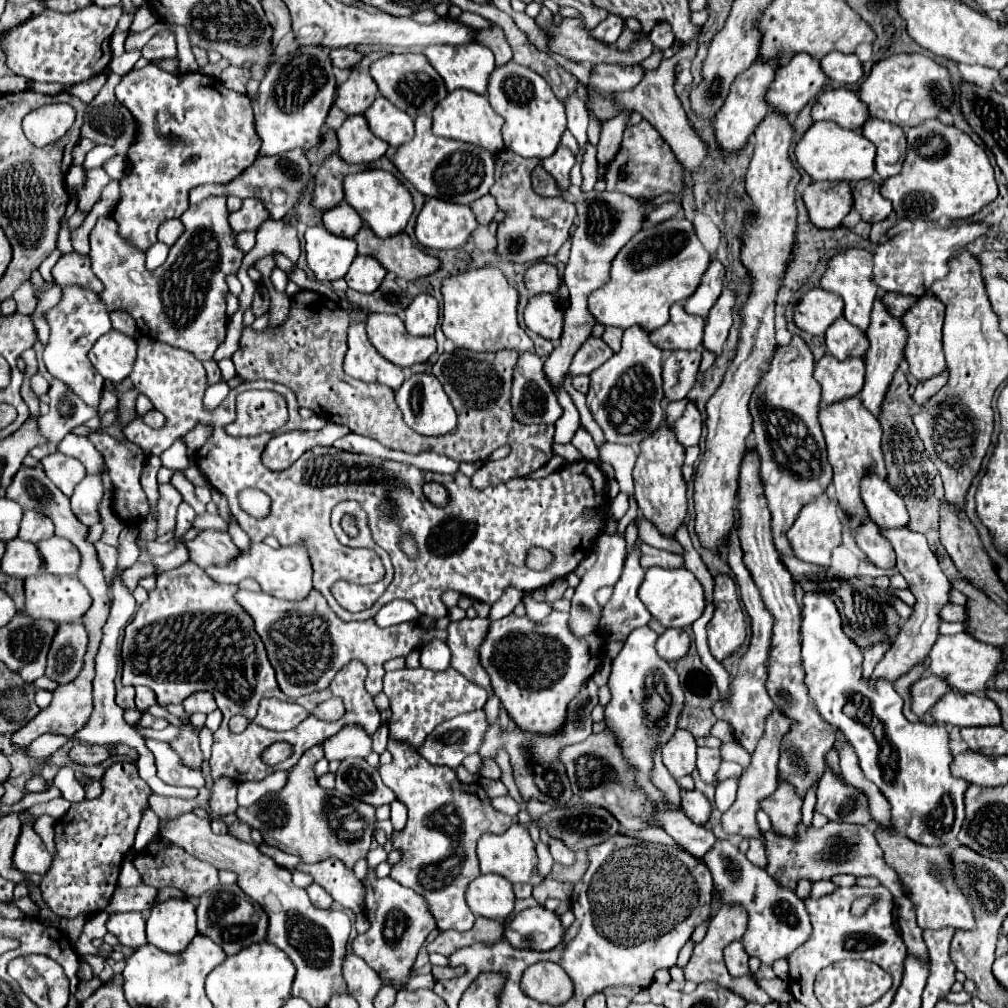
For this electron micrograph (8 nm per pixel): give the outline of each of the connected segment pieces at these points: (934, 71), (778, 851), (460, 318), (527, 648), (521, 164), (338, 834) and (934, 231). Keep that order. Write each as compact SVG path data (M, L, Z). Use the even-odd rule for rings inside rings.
M902 53L902 55L892 55L892 57L886 57L886 59L874 63L870 75L860 85L858 97L862 103L866 103L870 117L898 123L900 127L908 129L908 127L920 125L926 119L936 119L936 115L940 111L948 109L954 99L954 87L950 85L950 77L948 77L946 67L934 63L926 55ZM904 101L910 103L912 111L906 119L898 119L896 109Z
M830 821L822 829L816 829L816 827L806 829L800 823L796 841L782 835L774 835L774 831L764 833L764 837L766 837L766 855L768 855L766 871L788 889L796 889L796 881L802 877L810 881L820 881L820 879L832 879L838 873L850 873L854 877L868 877L868 875L876 877L884 887L888 887L894 899L900 899L904 895L896 871L890 869L884 861L884 855L874 837L874 831L864 825Z
M480 267L470 269L460 275L452 275L442 281L442 297L444 297L444 319L442 331L454 341L456 347L472 349L472 351L530 351L534 349L532 339L520 329L516 319L516 303L518 293L510 287L504 273L496 267Z
M552 611L542 623L516 617L514 613L490 623L490 631L478 651L480 663L488 671L502 707L520 731L534 735L554 735L562 731L568 703L578 695L582 683L594 675L600 663L596 647L592 647L592 641L598 641L596 637L598 635L574 639L568 631L568 613L560 611Z
M510 149L496 153L496 183L490 189L494 193L498 209L504 211L504 219L498 225L498 255L514 263L534 263L556 251L568 241L570 227L576 221L576 207L572 201L554 197L546 199L534 193L530 183L532 169L540 165L538 159L524 159Z
M320 745L308 749L302 759L288 771L288 781L282 791L266 793L258 803L250 807L240 807L236 817L250 827L258 829L264 837L264 843L274 845L286 853L298 855L302 863L318 863L330 857L340 859L348 869L354 867L358 859L364 859L372 843L372 827L376 823L374 807L360 801L344 801L334 797L334 793L324 791L314 775L314 765L324 757ZM354 817L354 821L350 821ZM348 823L360 823L358 827L344 829ZM364 827L364 829L360 829Z
M964 223L964 225L950 225L946 229L928 227L922 235L914 231L902 231L886 241L882 241L874 249L874 271L872 279L880 291L892 291L912 297L922 297L928 293L930 285L942 277L946 277L946 263L950 257L960 251L964 245L972 243L976 237L986 235L988 225L984 223Z

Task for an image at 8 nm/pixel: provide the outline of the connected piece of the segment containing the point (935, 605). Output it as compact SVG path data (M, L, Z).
M880 527L880 535L890 541L890 545L896 553L896 567L898 567L898 571L902 571L902 577L910 583L910 591L916 597L916 605L914 605L914 613L912 613L910 621L902 623L900 633L898 633L896 641L892 643L890 651L886 651L886 655L882 657L878 667L874 669L870 687L874 687L874 681L878 681L878 679L894 683L902 673L906 673L912 667L926 661L930 647L934 645L934 639L938 637L938 625L940 625L938 613L944 605L948 605L948 593L952 589L950 581L946 579L946 575L940 569L936 555L930 551L924 535L912 533L906 527L896 527L896 529L882 529Z

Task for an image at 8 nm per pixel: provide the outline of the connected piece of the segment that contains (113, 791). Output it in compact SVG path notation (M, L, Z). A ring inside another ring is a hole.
M114 763L108 767L102 787L104 793L98 799L74 803L56 823L56 855L40 889L48 907L60 917L76 917L80 913L94 915L106 907L114 893L124 853L134 845L140 813L148 807L148 795L152 793L130 763Z

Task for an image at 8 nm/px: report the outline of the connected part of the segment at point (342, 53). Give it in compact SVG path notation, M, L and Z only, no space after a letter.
M344 47L344 49L330 49L328 55L330 55L334 67L338 67L338 69L350 69L352 65L356 65L362 59L362 55L358 51L348 49L348 47Z

